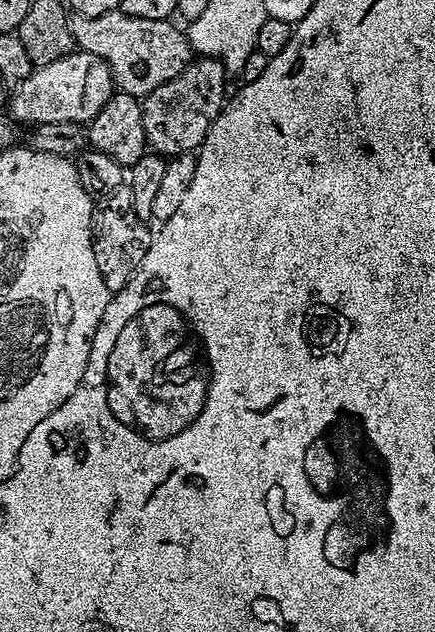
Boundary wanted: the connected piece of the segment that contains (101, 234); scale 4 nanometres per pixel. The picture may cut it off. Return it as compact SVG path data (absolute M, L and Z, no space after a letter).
M112 196L102 203L103 206L94 211L93 214L93 256L97 260L97 268L101 272L101 280L105 280L105 288L112 292L125 288L125 284L137 272L141 260L145 260L145 252L149 252L153 230L147 227L148 223L137 216L137 212L131 207L126 197Z

